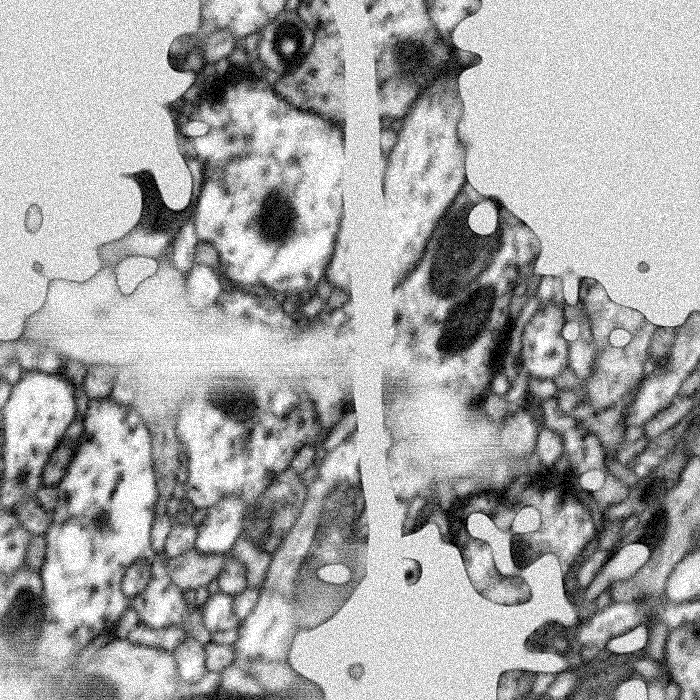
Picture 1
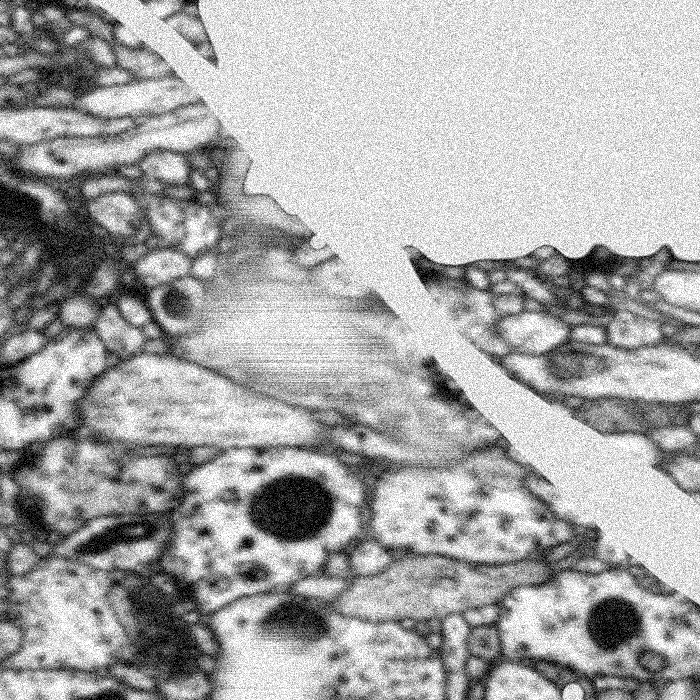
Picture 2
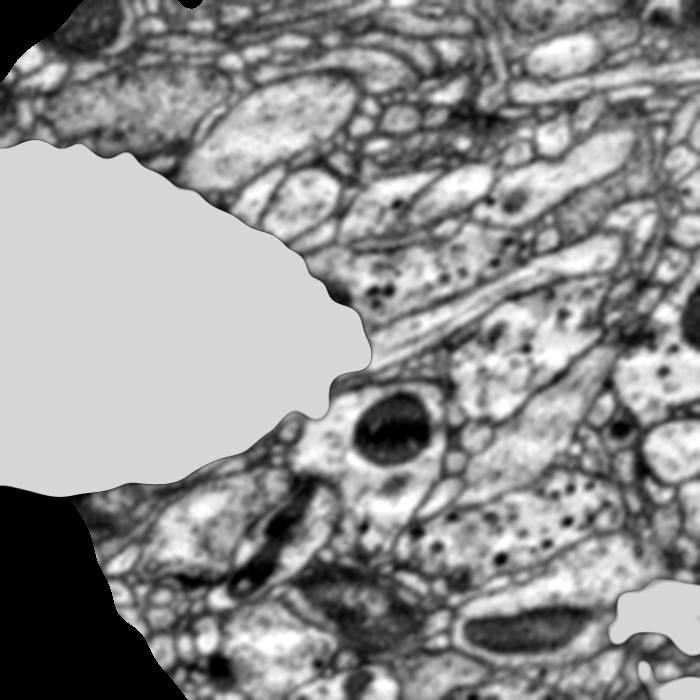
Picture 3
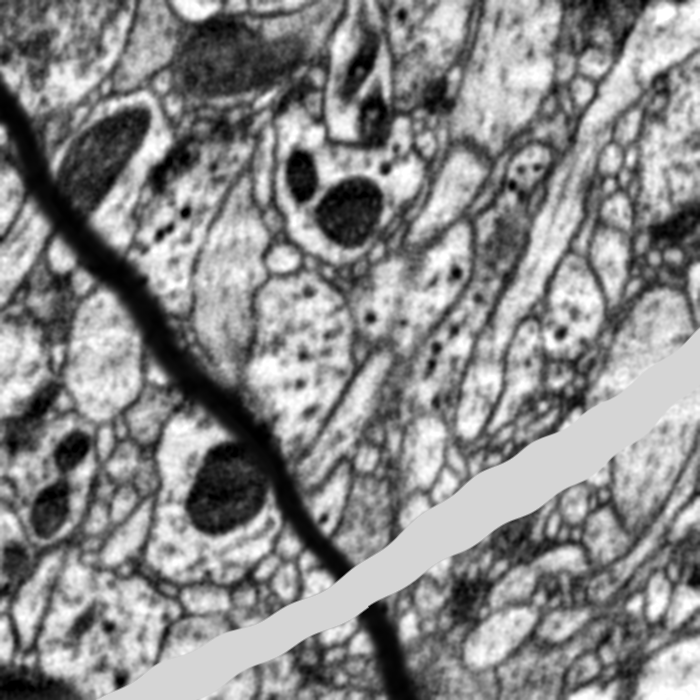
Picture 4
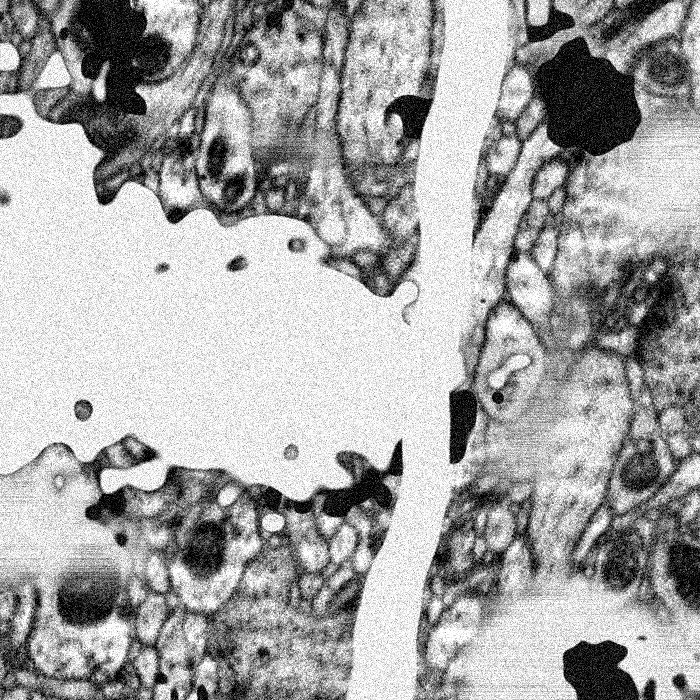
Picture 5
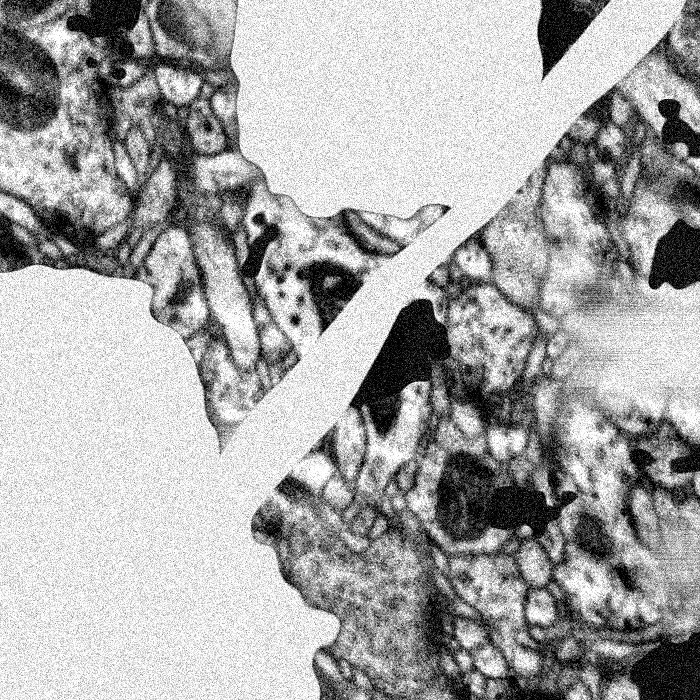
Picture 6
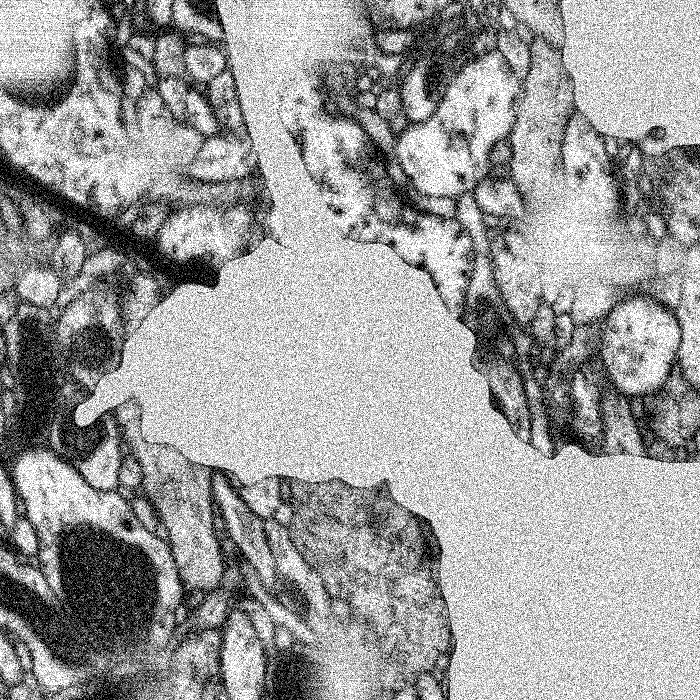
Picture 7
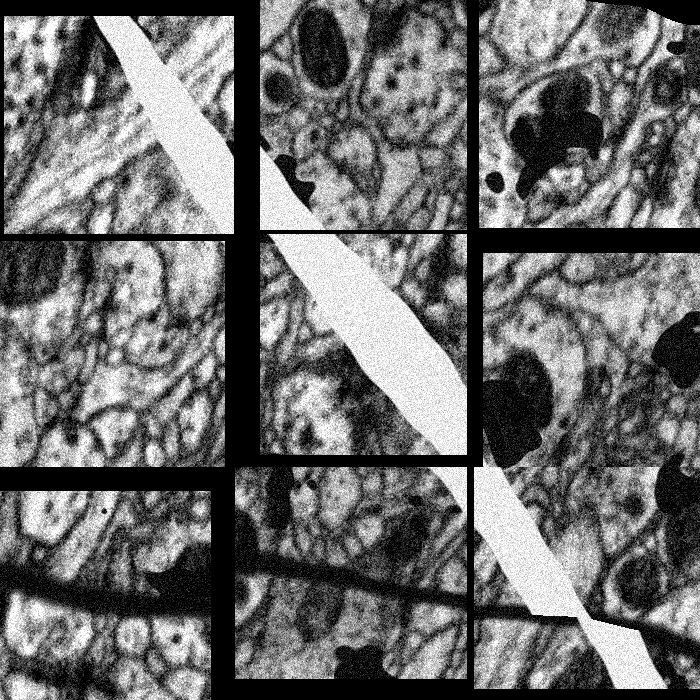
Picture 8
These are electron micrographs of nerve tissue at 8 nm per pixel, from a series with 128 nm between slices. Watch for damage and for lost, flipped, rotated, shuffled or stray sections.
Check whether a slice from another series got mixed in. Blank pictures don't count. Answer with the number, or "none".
none

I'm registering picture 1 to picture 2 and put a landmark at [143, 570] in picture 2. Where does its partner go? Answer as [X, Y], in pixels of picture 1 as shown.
[246, 63]

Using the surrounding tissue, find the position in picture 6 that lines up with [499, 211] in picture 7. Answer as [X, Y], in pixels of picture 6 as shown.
[472, 267]

